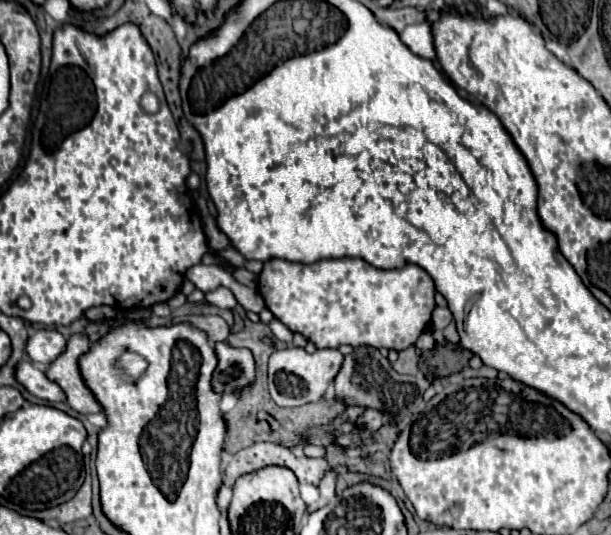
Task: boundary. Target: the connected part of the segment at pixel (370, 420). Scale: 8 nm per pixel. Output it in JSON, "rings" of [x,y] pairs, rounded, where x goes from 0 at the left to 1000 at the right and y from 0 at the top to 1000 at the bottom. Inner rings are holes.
{"rings":[[[599,766],[589,781],[586,781],[589,793],[596,793],[602,804],[619,804],[625,796],[625,770],[619,766]]]}

